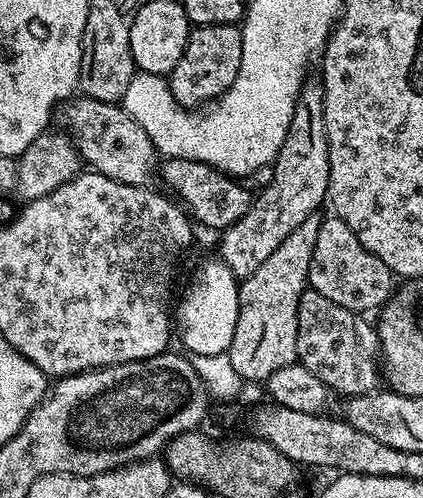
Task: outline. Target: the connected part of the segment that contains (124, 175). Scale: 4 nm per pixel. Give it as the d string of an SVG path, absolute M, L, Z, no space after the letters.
M73 97L57 106L54 119L72 136L81 160L93 171L126 185L143 187L157 170L157 147L150 137L146 137L146 129L142 129L142 125L138 125L138 121L134 121L123 106L87 97Z

